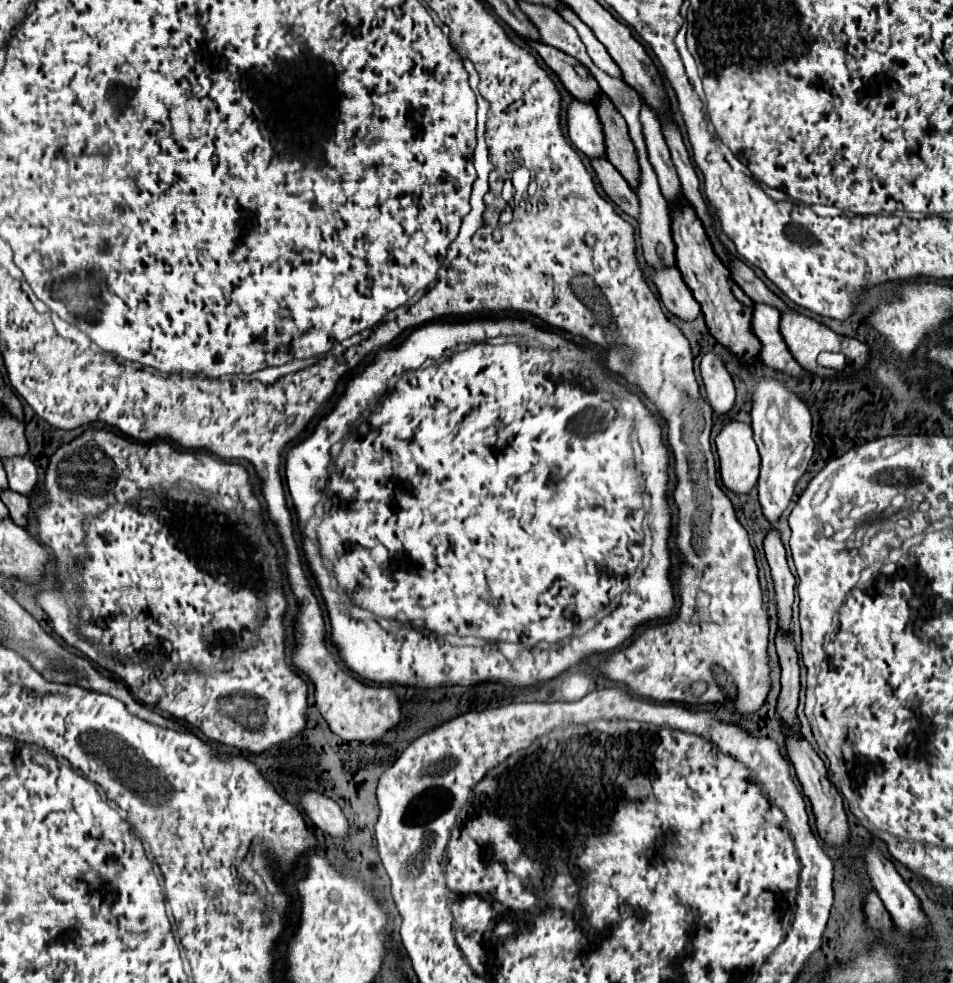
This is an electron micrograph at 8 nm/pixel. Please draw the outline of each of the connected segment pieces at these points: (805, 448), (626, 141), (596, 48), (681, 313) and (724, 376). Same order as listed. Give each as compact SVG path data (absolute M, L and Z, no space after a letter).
M754 376L754 406L752 406L752 432L762 456L762 470L758 480L758 500L762 514L770 524L776 524L780 514L786 510L794 496L794 486L798 478L806 472L806 466L814 452L814 442L810 436L812 418L806 404L792 394L782 382L774 378Z
M606 94L600 96L596 110L604 126L608 160L614 164L616 170L622 172L624 180L636 190L636 180L640 180L640 164L636 164L636 146L628 136L626 120L620 116L620 112L614 108Z
M568 8L562 12L562 16L564 16L566 22L570 22L570 24L576 28L580 40L582 40L584 46L586 46L588 56L592 58L592 62L594 62L602 72L606 72L606 74L610 74L610 76L616 76L616 78L622 78L620 68L618 68L616 62L610 58L610 54L608 54L608 50L604 48L604 44L600 44L598 38L592 34L592 30L588 30L588 26L586 26L572 10L568 10Z
M668 268L668 270L654 270L654 284L660 292L660 298L668 312L672 312L676 318L682 320L696 320L700 316L700 304L692 296L690 288L684 284L678 268Z
M706 354L700 364L700 374L704 380L704 388L706 388L706 400L712 406L712 410L718 416L728 414L734 406L736 392L734 392L732 378L726 372L720 356Z

